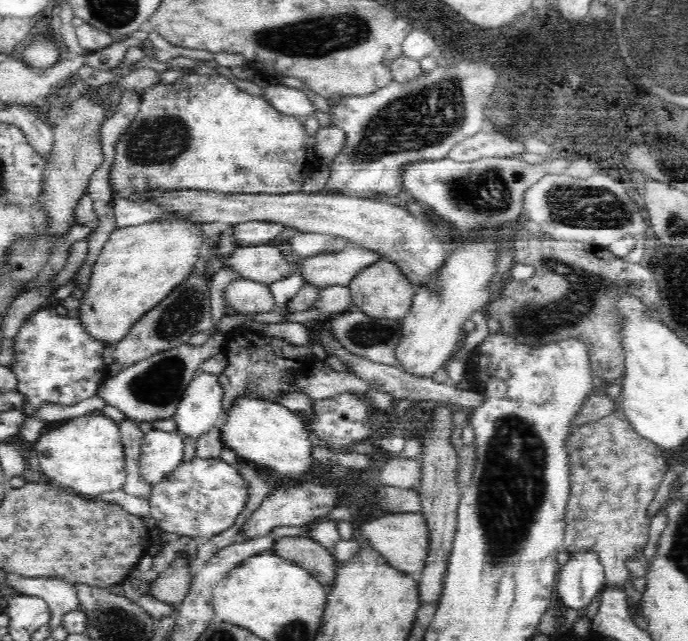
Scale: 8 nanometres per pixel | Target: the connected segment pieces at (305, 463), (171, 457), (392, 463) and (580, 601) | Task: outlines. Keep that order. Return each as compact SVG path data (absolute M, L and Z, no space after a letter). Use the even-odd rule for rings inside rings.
M238 398L231 407L228 416L221 417L218 428L226 447L234 450L238 457L249 459L258 465L274 467L274 470L278 471L279 478L302 478L311 467L317 465L311 455L313 446L308 439L305 422L300 420L296 413L290 412L280 403L260 398Z
M153 429L142 438L139 458L140 481L147 485L157 485L182 464L182 458L182 435Z
M393 457L380 470L382 485L417 490L421 480L421 462L416 459Z
M592 549L571 554L557 573L556 593L566 609L586 611L592 598L605 586L604 567Z

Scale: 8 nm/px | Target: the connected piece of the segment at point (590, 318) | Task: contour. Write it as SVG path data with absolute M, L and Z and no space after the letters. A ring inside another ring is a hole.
M527 228L516 233L515 236L509 237L513 238L511 251L514 264L531 266L535 273L528 280L512 279L504 287L501 287L500 296L496 296L496 300L492 300L492 304L486 306L485 313L490 318L496 318L501 324L499 330L511 337L511 340L518 342L519 345L537 348L564 341L568 336L575 338L575 340L582 340L583 345L587 347L587 354L590 356L591 374L606 380L606 382L612 382L614 378L620 380L620 376L623 376L623 360L625 359L621 339L623 318L617 312L615 302L620 293L626 292L646 302L650 312L660 313L661 290L659 290L655 274L649 268L642 266L641 263L634 264L625 258L615 257L604 246L593 246L580 241L564 241L551 238L550 234L547 233L541 233L540 236L537 236Z

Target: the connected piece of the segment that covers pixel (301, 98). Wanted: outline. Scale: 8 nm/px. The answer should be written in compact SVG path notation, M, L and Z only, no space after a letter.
M274 84L264 88L263 96L274 108L282 114L298 115L307 118L315 115L315 106L312 105L308 95L296 88L288 88L282 84Z

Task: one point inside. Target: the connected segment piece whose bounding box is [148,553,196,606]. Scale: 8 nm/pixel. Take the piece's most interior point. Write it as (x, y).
(171, 586)

